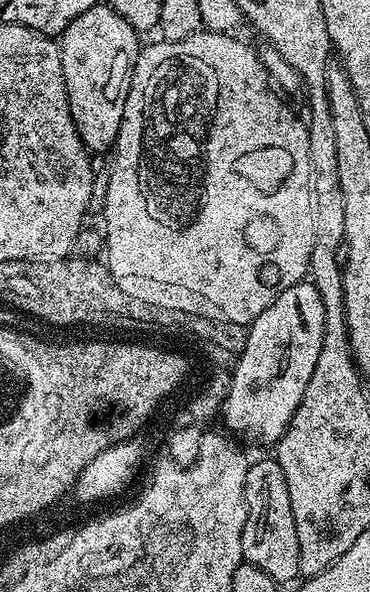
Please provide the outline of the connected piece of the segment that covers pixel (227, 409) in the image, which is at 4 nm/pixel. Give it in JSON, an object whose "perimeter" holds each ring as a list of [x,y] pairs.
{"perimeter":[[[304,280],[298,285],[284,289],[275,299],[275,303],[271,303],[271,307],[267,307],[267,311],[263,311],[263,315],[259,315],[253,324],[248,326],[246,346],[236,354],[230,387],[225,401],[221,404],[220,416],[225,417],[224,428],[238,438],[246,437],[249,441],[272,446],[285,433],[289,421],[303,399],[303,391],[307,389],[311,371],[315,371],[315,363],[319,363],[319,351],[324,334],[323,301],[319,299],[319,293],[315,291],[312,283]]]}

